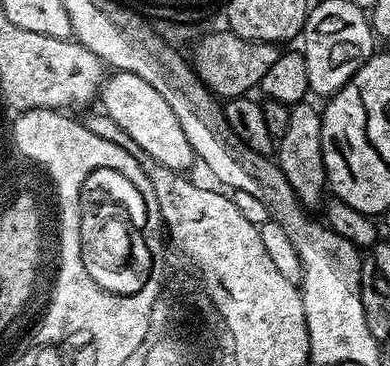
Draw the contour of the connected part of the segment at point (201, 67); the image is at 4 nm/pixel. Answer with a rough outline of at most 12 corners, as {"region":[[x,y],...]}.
{"region":[[231,30],[208,32],[190,55],[220,98],[251,93],[281,49]]}

